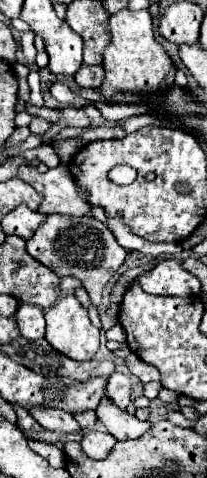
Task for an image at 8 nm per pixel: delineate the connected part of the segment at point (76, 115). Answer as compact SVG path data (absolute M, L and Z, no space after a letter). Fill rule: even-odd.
M64 108L62 110L64 118L58 122L58 124L52 124L50 132L48 132L48 140L44 140L44 144L50 144L50 140L62 130L62 128L68 128L68 126L76 126L76 128L88 128L90 126L90 118L86 116L86 112L82 108Z

